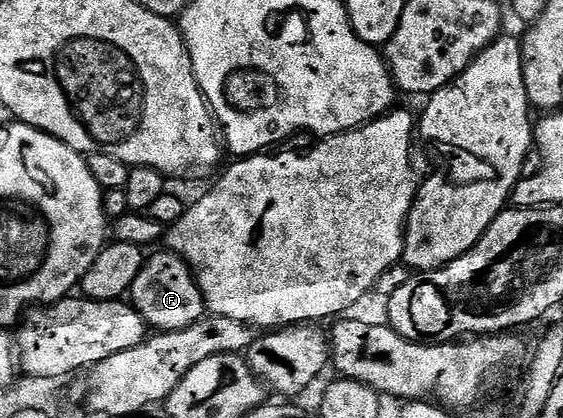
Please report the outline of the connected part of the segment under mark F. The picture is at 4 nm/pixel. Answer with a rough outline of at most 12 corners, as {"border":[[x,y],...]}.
{"border":[[179,254],[145,261],[130,304],[153,331],[205,317],[202,292]]}

